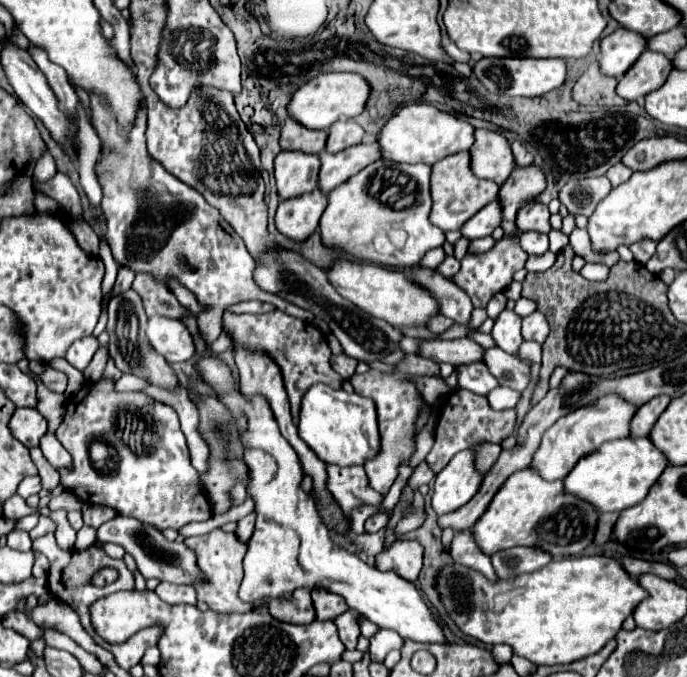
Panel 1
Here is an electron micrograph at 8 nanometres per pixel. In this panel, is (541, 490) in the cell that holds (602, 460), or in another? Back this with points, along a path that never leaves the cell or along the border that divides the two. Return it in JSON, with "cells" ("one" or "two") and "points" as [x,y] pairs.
{"cells":"two","points":[[563,481],[565,493],[570,493],[572,496],[588,502],[599,513]]}

